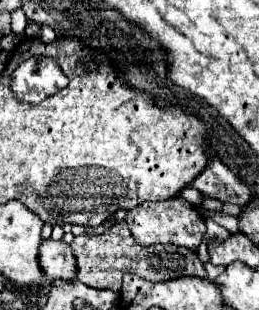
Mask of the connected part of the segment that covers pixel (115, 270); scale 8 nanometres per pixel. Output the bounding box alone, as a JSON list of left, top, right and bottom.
[72,230,206,292]

